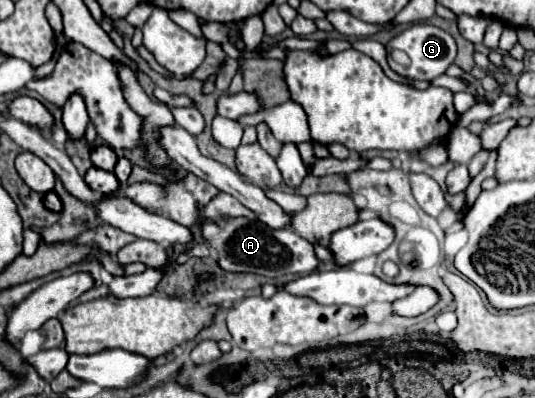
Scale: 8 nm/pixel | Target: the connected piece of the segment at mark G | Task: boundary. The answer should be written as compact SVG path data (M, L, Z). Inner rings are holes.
M417 23L417 25L411 25L409 29L401 31L399 35L395 35L389 43L387 43L387 49L401 49L409 55L411 63L407 67L403 65L389 65L397 75L403 75L407 79L417 79L417 81L431 81L433 77L439 77L445 73L445 69L453 63L455 55L457 55L457 45L455 45L455 39L435 27L435 25L429 25L429 23Z

